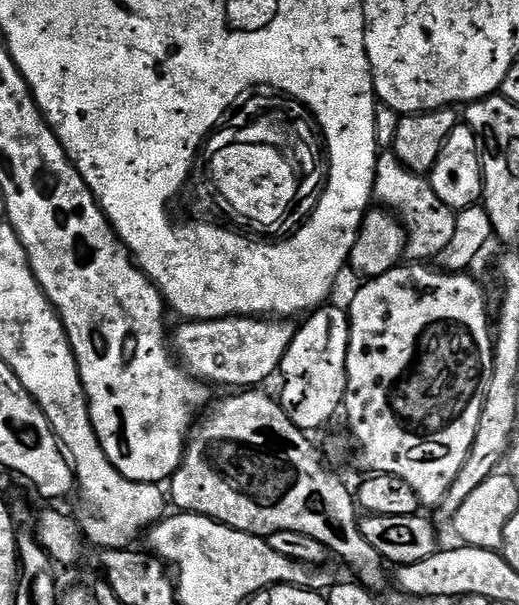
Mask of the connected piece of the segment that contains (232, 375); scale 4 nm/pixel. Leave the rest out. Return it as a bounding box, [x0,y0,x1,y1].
[171,317,294,389]

